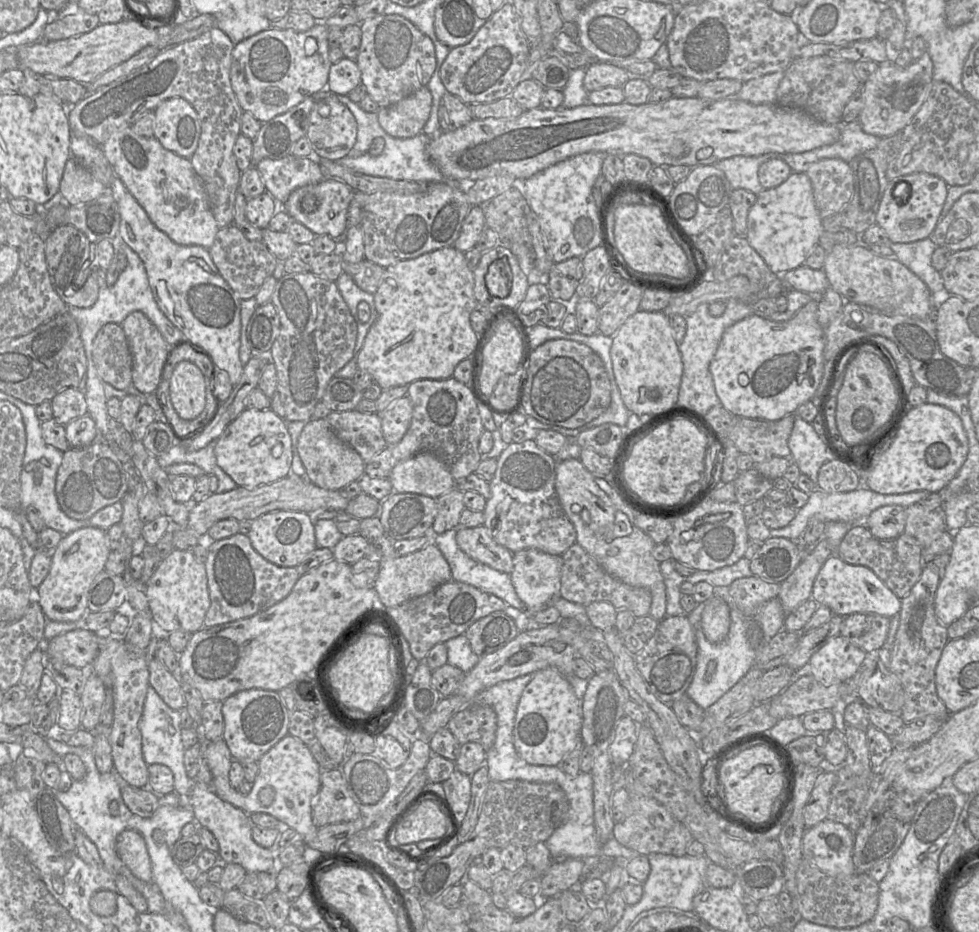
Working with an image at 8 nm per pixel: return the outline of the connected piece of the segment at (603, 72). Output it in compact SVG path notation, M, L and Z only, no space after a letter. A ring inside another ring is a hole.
M594 61L585 69L583 85L590 92L605 87L623 87L628 71L612 63Z

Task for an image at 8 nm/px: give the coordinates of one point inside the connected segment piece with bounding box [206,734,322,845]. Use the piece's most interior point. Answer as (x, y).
(289, 777)

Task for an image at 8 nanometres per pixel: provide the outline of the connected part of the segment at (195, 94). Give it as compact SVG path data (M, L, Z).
M213 27L197 38L161 51L149 63L127 76L88 93L82 100L72 106L68 114L71 133L73 135L84 135L98 145L102 145L111 134L126 127L132 127L140 117L151 110L155 110L163 101L172 97L184 98L197 112L201 124L198 147L189 158L190 162L204 185L217 226L220 229L232 225L234 223L235 197L242 173L237 166L233 147L237 137L241 134L243 113L230 81L234 46L226 33L218 27Z

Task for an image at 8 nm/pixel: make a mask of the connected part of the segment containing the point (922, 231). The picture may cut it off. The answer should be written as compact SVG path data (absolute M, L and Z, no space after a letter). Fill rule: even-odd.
M925 172L899 176L888 181L876 214L876 224L886 232L893 243L909 243L929 238L940 220L948 187L940 177ZM900 182L907 183L911 190L910 193L898 195L895 199L893 189Z

